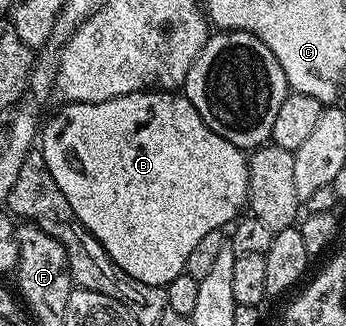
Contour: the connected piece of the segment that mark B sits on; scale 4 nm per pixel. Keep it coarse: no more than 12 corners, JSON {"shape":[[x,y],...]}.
{"shape":[[186,97],[69,103],[57,189],[166,288],[248,206],[244,148]]}

